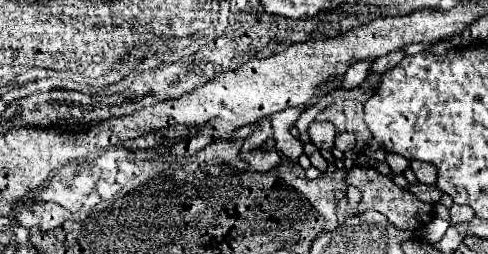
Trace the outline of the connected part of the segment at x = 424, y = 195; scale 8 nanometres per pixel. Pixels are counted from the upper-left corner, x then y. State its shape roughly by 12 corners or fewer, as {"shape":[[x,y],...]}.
{"shape":[[413,184],[409,190],[423,202],[441,198],[437,186]]}

